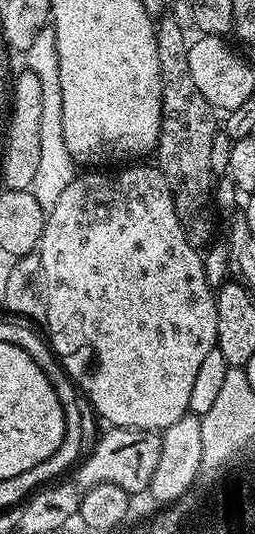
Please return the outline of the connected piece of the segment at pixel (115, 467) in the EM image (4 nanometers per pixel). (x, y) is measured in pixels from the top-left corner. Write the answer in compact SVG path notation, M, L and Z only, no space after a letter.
M107 427L97 437L94 448L89 449L77 465L77 487L85 490L92 486L111 484L120 486L120 490L131 494L145 493L152 482L152 474L156 470L156 462L160 459L161 449L162 438L158 432L149 432L143 428Z

